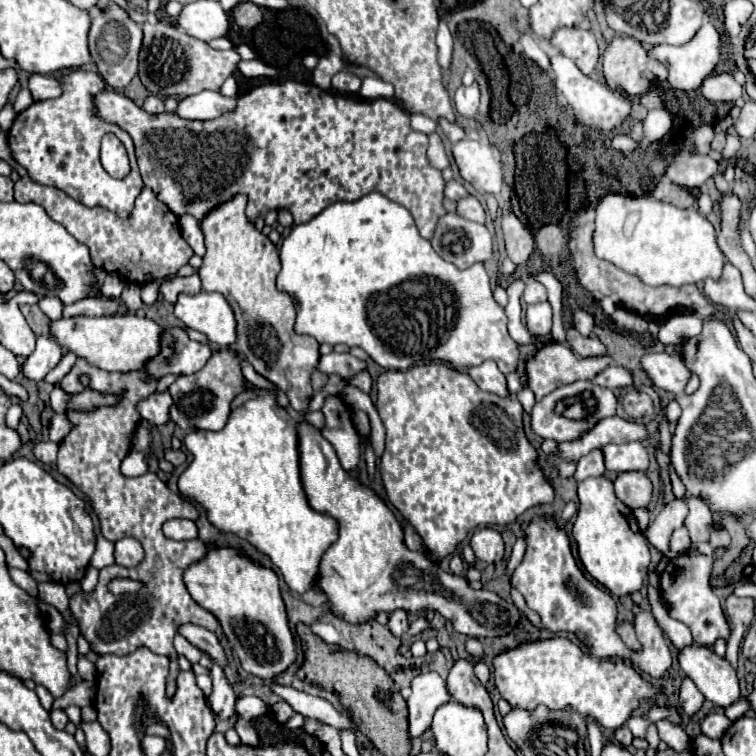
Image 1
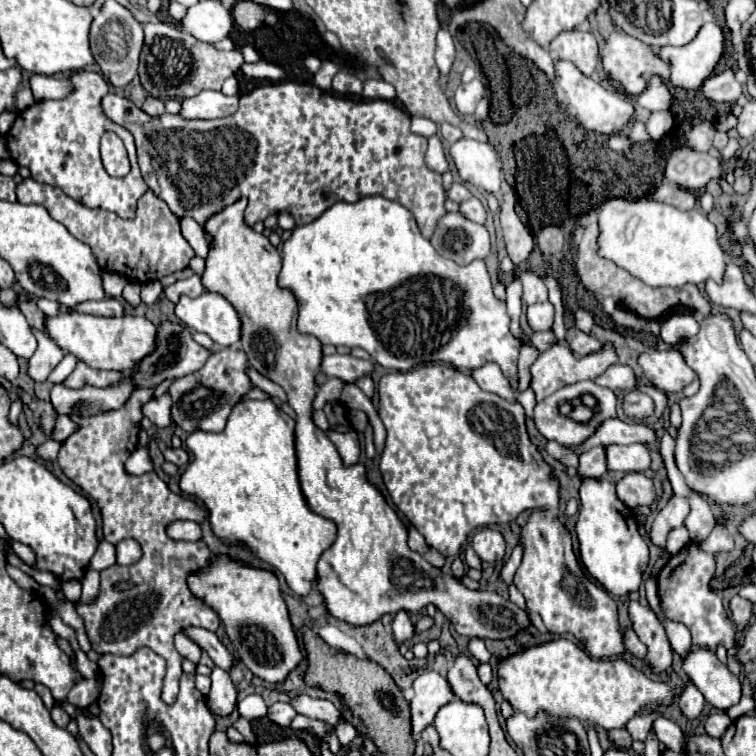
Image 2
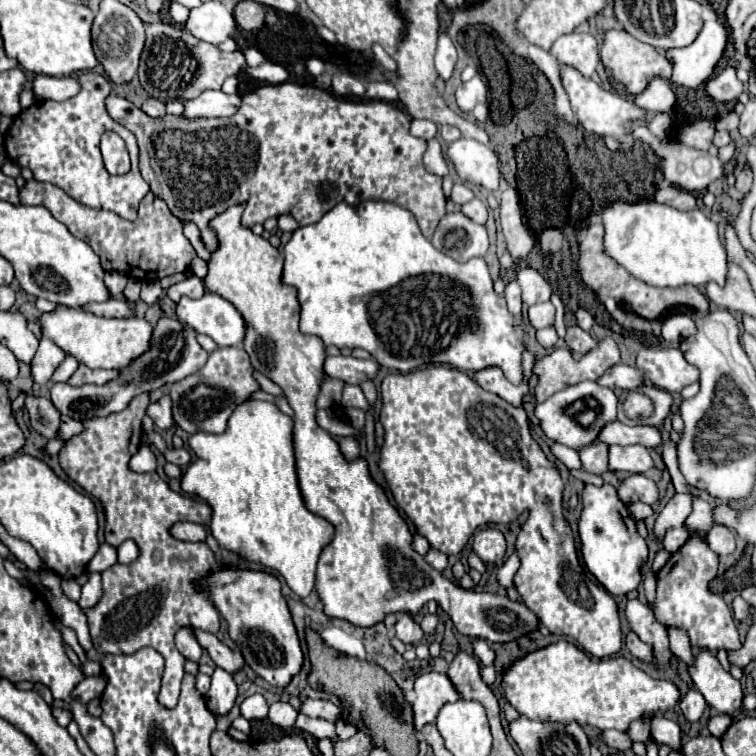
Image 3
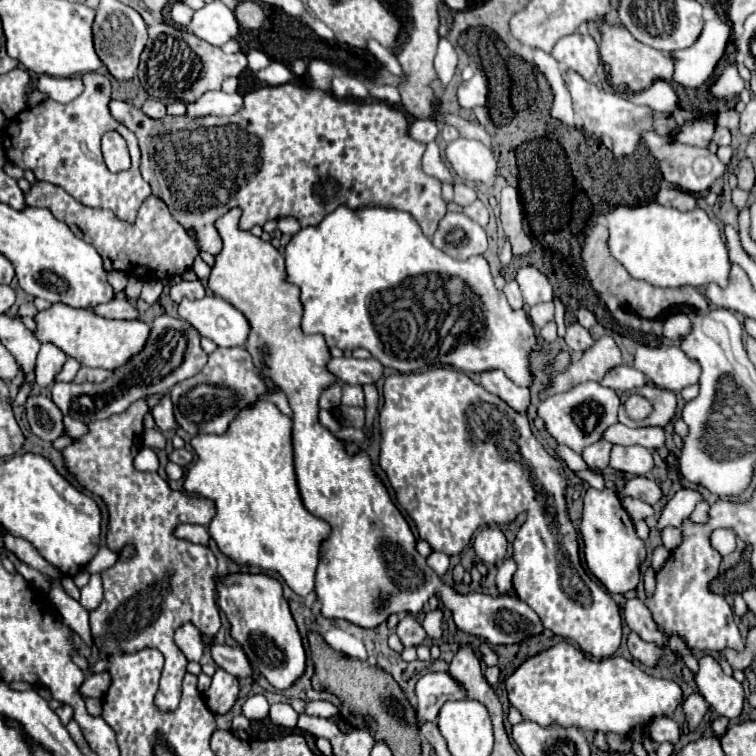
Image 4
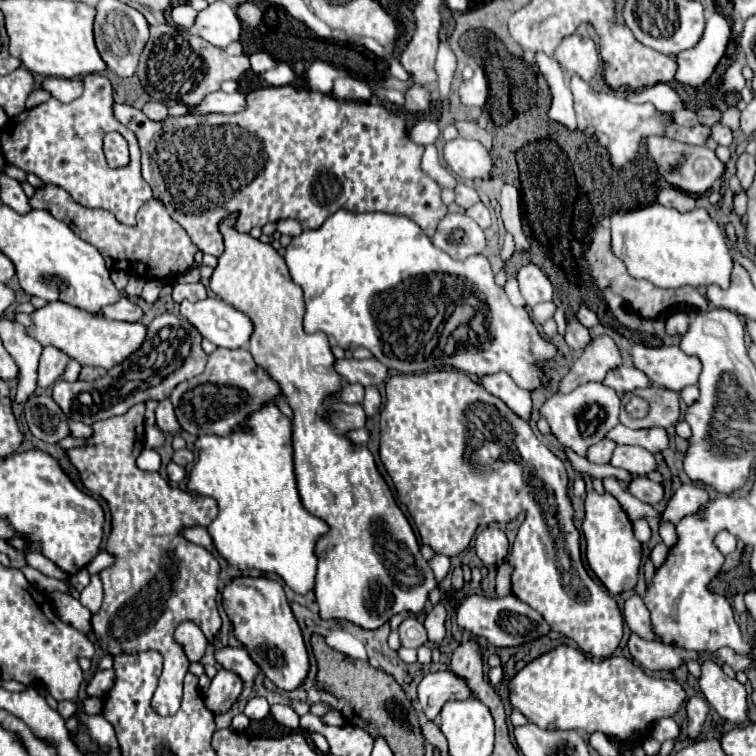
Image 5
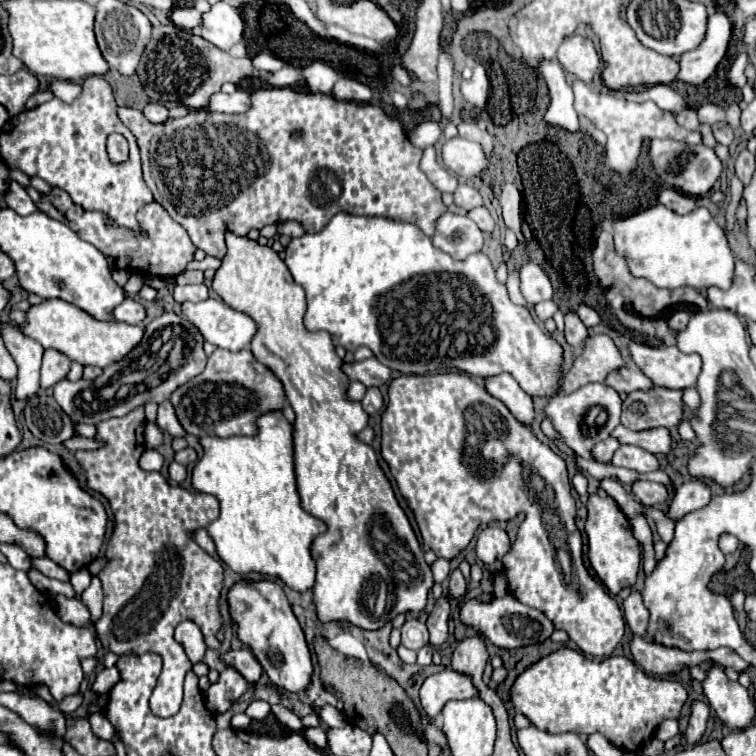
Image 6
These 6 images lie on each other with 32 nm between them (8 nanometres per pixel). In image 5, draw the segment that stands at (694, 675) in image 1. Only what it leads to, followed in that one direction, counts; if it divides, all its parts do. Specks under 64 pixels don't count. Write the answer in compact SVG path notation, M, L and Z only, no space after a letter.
M714 660L702 662L700 688L708 704L720 714L722 720L734 726L748 722L750 704L746 688L738 680L730 680Z

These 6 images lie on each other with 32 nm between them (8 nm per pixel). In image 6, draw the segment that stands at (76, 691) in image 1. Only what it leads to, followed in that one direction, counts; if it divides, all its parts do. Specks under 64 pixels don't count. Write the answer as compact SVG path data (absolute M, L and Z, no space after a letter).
M116 666L112 668L102 668L96 678L94 678L94 692L96 694L106 694L112 690L112 686L120 680L120 670Z

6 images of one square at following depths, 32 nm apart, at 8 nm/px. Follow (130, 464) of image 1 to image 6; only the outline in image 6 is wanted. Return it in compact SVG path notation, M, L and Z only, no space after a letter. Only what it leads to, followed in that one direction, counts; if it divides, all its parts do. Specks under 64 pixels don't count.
M146 449L142 460L140 460L140 466L149 472L155 470L160 471L162 464L164 464L164 458L162 458L162 454L158 454L155 449Z

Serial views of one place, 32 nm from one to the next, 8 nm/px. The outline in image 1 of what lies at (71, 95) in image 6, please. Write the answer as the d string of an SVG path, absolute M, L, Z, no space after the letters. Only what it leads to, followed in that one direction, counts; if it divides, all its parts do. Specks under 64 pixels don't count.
M32 74L28 86L32 90L34 100L48 100L48 98L62 96L60 78L52 74Z

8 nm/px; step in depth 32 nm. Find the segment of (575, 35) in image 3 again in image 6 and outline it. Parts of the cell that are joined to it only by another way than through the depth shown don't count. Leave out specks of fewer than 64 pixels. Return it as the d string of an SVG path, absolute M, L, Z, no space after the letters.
M570 36L558 48L558 60L566 72L580 78L582 82L590 82L594 74L600 70L600 56L592 44L592 40L584 36Z

